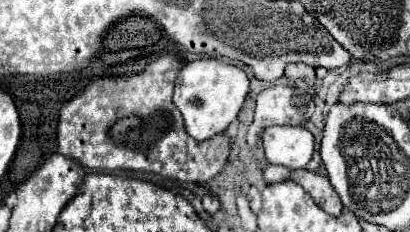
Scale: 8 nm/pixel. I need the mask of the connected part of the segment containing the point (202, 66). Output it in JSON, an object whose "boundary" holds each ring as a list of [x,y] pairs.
{"boundary":[[[197,59],[187,61],[177,75],[173,103],[185,119],[187,133],[205,141],[213,135],[225,131],[233,119],[237,119],[247,95],[249,95],[249,77],[241,67],[231,65],[227,59]]]}

